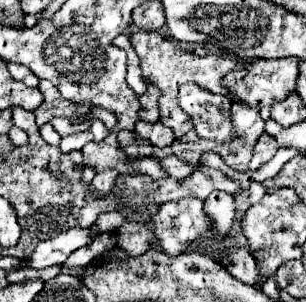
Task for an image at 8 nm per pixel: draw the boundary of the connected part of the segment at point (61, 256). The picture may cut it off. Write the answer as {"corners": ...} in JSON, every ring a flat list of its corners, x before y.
{"corners":[[81,228,65,230,65,232,53,236,49,240,39,242,27,264,31,268,35,268,35,270,49,268,49,266,55,266,55,264,63,266,71,252,91,244,91,240,93,240,93,230,91,228,85,228,85,230,81,230]]}

